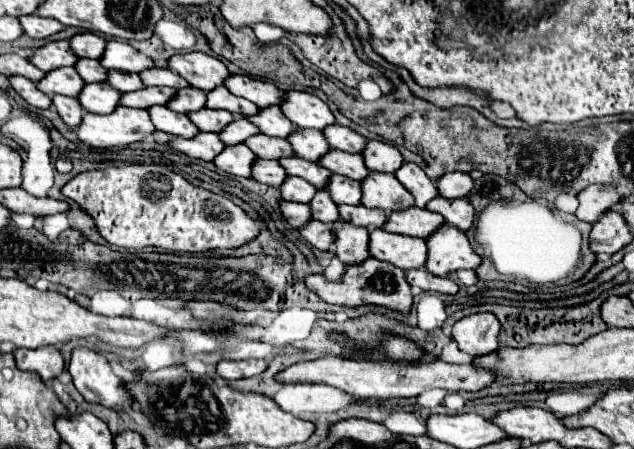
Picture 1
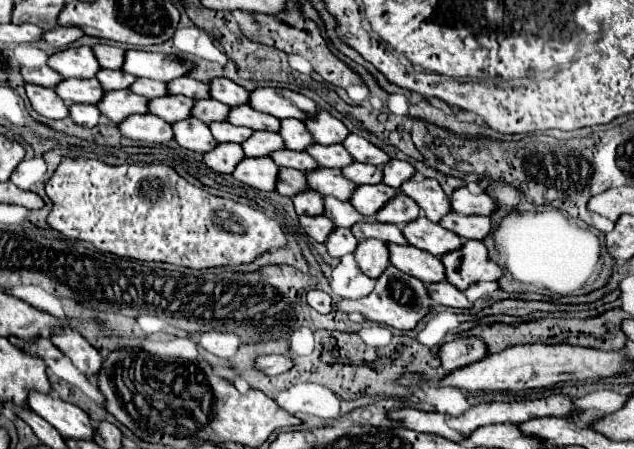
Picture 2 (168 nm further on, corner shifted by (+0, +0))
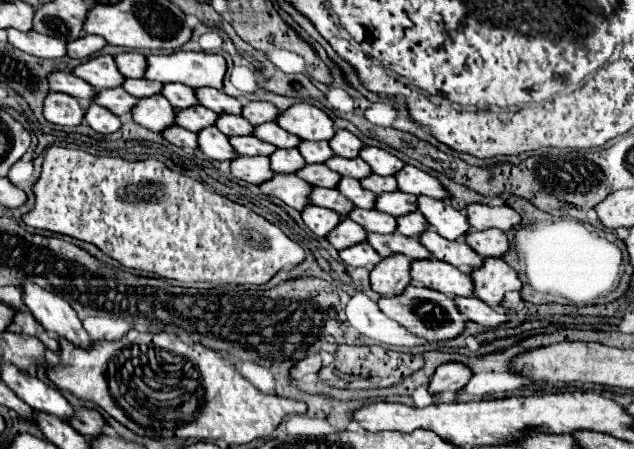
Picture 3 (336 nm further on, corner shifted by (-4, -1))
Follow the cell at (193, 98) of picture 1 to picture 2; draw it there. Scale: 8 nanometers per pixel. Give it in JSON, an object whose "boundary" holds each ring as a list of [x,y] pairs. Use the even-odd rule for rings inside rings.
{"boundary":[[[204,99],[204,101],[196,101],[194,111],[192,111],[200,121],[204,123],[212,123],[212,121],[228,121],[228,113],[230,107],[216,101],[216,99]]]}

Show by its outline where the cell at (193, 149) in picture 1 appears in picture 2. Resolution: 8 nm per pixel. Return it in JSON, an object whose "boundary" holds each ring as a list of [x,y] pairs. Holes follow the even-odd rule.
{"boundary":[[[218,145],[216,149],[208,151],[204,155],[204,163],[216,171],[216,173],[232,173],[232,169],[236,169],[236,165],[244,159],[244,151],[240,149],[240,145]]]}

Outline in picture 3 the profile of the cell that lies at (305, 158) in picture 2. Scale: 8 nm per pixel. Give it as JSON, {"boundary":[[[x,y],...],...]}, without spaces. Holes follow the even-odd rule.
{"boundary":[[[306,164],[296,174],[300,174],[300,178],[304,178],[308,184],[324,188],[336,188],[336,182],[340,180],[340,174],[330,170],[326,164]]]}

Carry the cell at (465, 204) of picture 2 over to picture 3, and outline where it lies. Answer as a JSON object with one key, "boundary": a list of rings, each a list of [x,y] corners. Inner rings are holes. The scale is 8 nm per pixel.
{"boundary":[[[468,204],[468,222],[474,230],[486,230],[486,228],[498,228],[502,232],[508,232],[512,226],[520,224],[520,216],[514,208],[502,204],[502,206],[490,206],[490,204]]]}

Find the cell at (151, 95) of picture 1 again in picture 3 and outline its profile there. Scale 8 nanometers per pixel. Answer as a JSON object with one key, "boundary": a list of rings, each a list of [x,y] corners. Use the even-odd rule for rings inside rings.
{"boundary":[[[200,104],[184,108],[184,110],[176,110],[176,124],[190,132],[198,132],[204,126],[212,126],[214,122],[216,122],[216,112],[200,106]]]}

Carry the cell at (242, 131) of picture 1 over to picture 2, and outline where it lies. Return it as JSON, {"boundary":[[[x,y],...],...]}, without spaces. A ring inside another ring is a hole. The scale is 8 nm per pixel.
{"boundary":[[[256,131],[248,141],[242,143],[246,157],[270,157],[276,149],[284,149],[284,139],[278,133]]]}

